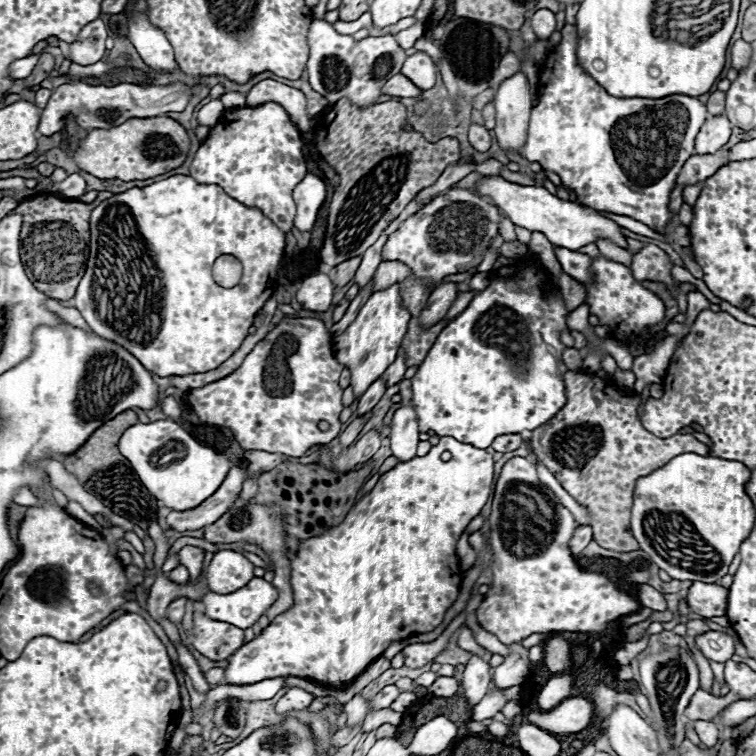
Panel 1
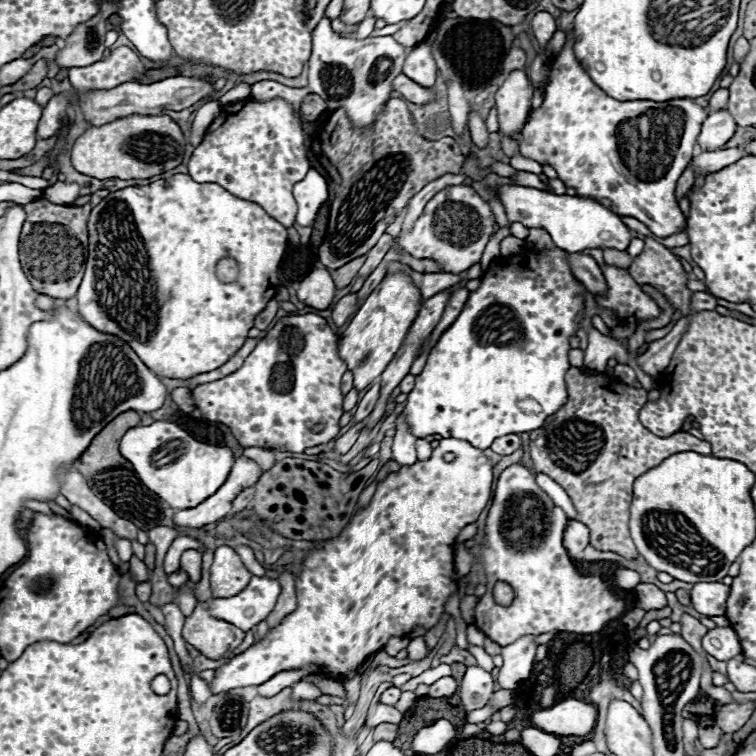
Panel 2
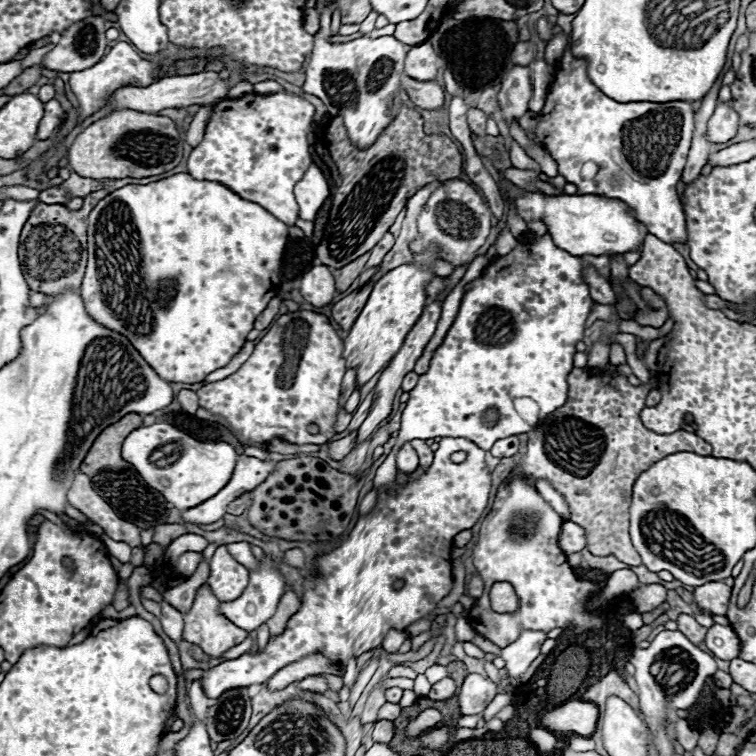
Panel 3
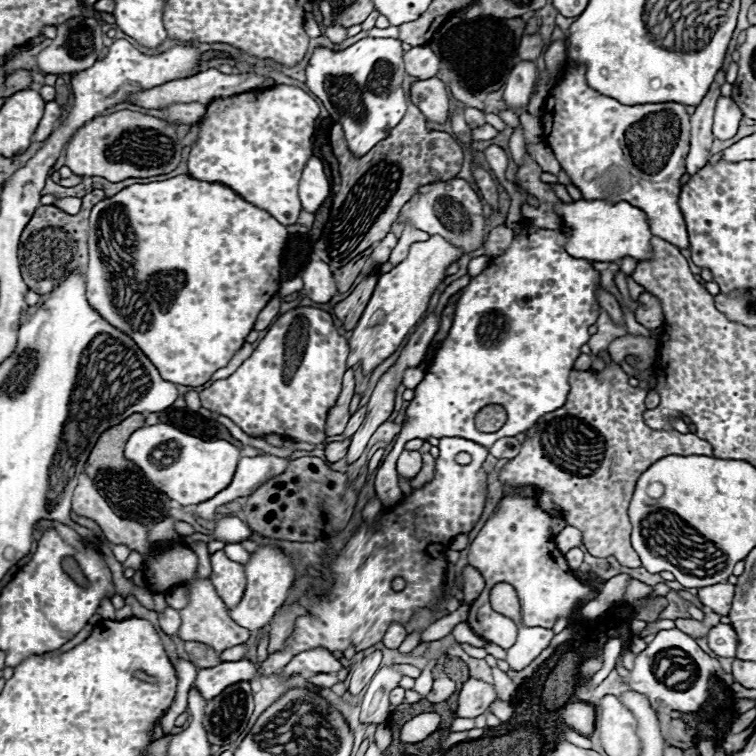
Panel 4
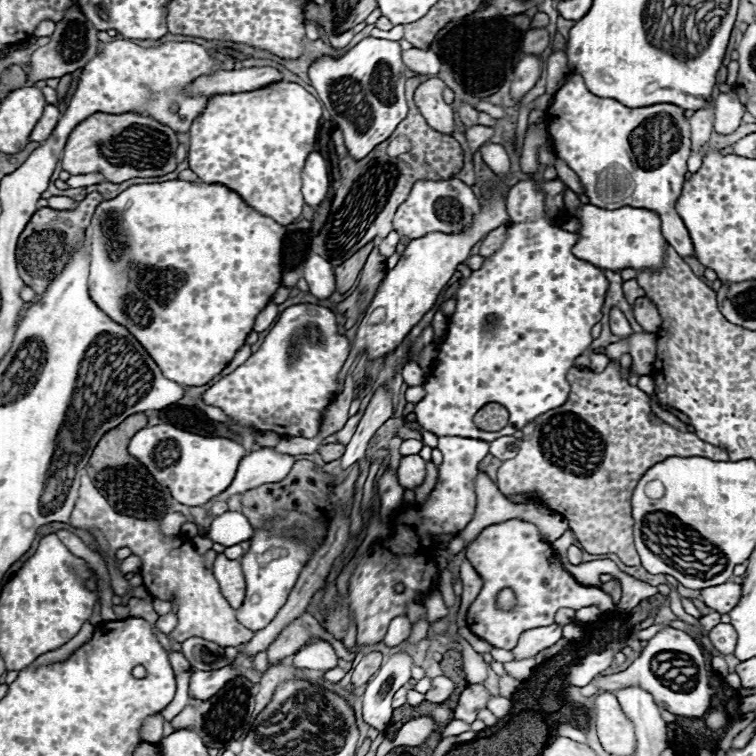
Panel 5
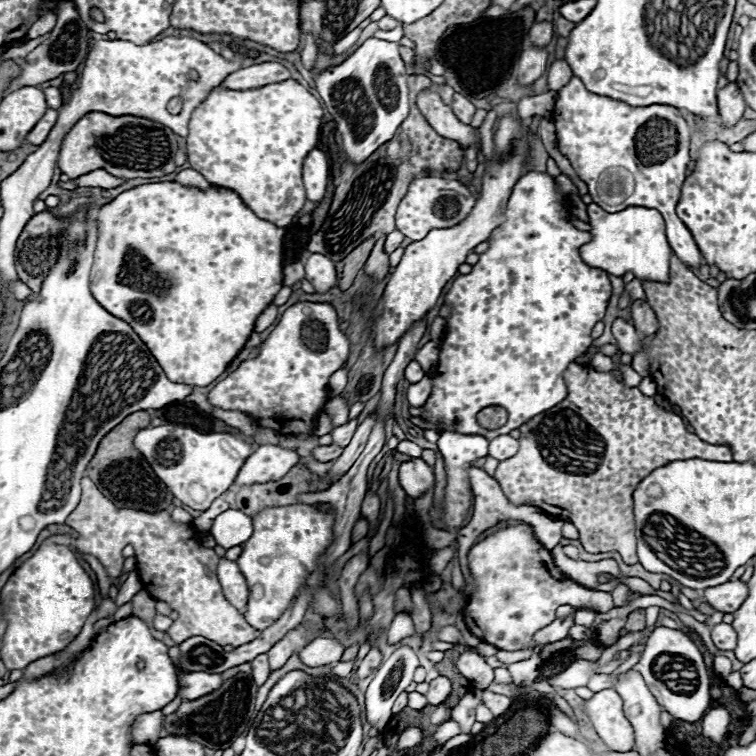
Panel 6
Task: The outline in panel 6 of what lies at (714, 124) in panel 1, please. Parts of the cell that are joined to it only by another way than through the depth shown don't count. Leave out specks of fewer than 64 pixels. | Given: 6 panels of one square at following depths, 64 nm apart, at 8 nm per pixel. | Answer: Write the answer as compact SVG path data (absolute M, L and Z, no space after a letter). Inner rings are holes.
M730 82L728 86L720 88L716 96L718 96L722 126L734 126L746 110L746 102L744 102L744 96L742 96L740 88L736 86L736 82Z

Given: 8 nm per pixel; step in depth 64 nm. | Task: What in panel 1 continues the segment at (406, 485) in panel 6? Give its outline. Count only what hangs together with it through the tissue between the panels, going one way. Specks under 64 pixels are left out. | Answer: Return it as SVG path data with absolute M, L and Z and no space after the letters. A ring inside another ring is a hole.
M410 380L400 382L400 394L402 394L402 408L396 410L392 418L390 440L392 440L392 454L400 462L408 462L416 456L416 446L420 442L416 416L414 416L414 410L410 408L410 398L412 398Z

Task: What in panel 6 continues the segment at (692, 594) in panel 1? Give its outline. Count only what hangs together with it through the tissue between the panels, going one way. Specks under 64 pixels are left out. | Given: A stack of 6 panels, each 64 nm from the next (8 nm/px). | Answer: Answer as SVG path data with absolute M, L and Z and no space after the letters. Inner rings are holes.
M730 580L726 584L706 588L704 598L716 610L730 614L730 612L736 612L744 604L744 600L748 598L748 584L742 580Z

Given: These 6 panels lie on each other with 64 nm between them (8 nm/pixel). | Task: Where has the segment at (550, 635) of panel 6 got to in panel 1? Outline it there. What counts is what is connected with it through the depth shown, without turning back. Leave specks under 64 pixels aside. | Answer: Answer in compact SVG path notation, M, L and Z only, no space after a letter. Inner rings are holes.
M520 642L510 644L508 646L508 656L504 658L504 664L494 668L494 684L498 688L512 688L512 686L520 686L526 678L526 674L530 672L530 658L528 658L528 650L526 646L522 646Z

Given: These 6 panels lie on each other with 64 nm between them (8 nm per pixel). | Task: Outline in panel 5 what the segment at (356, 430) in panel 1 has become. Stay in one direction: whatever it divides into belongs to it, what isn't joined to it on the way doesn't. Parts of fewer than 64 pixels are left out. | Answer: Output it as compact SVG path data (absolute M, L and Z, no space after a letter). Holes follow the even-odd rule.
M324 444L318 448L320 456L324 462L332 462L332 460L338 460L342 454L344 454L344 446L342 444Z

